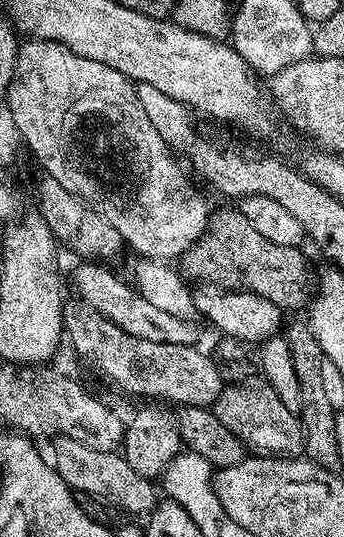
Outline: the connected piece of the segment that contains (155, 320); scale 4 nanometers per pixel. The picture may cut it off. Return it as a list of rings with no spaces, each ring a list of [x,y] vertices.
[[[83,262],[73,276],[78,298],[88,309],[96,311],[111,320],[128,335],[134,335],[141,340],[154,341],[157,344],[183,344],[197,346],[200,343],[201,330],[196,321],[185,322],[179,316],[171,316],[166,311],[160,311],[128,282],[123,282],[115,276],[106,265],[97,262]]]

